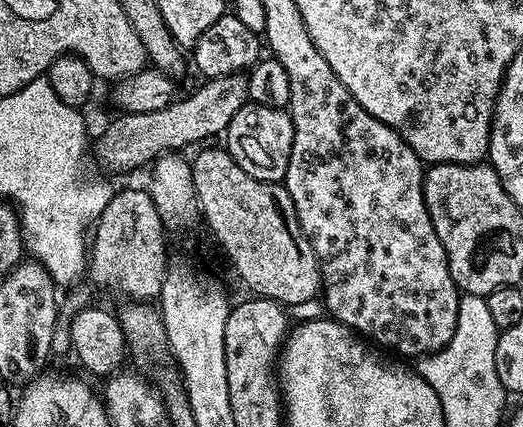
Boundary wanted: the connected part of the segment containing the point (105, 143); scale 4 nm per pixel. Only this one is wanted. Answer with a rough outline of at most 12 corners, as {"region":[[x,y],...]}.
{"region":[[243,73],[212,77],[161,111],[118,114],[98,168],[150,166],[226,134],[248,104]]}

